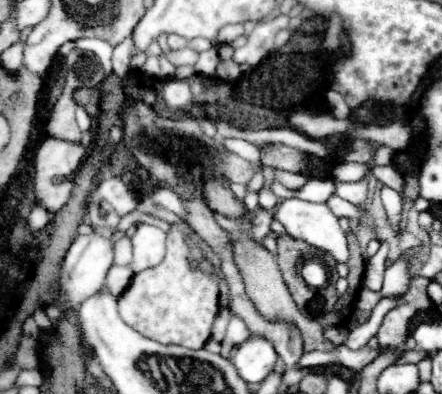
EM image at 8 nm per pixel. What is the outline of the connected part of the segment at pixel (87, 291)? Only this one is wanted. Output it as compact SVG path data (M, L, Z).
M94 232L90 236L78 236L72 242L60 266L60 294L64 310L76 310L76 306L94 296L104 286L106 272L112 266L112 260L114 260L114 242L112 238L102 236L100 232Z

